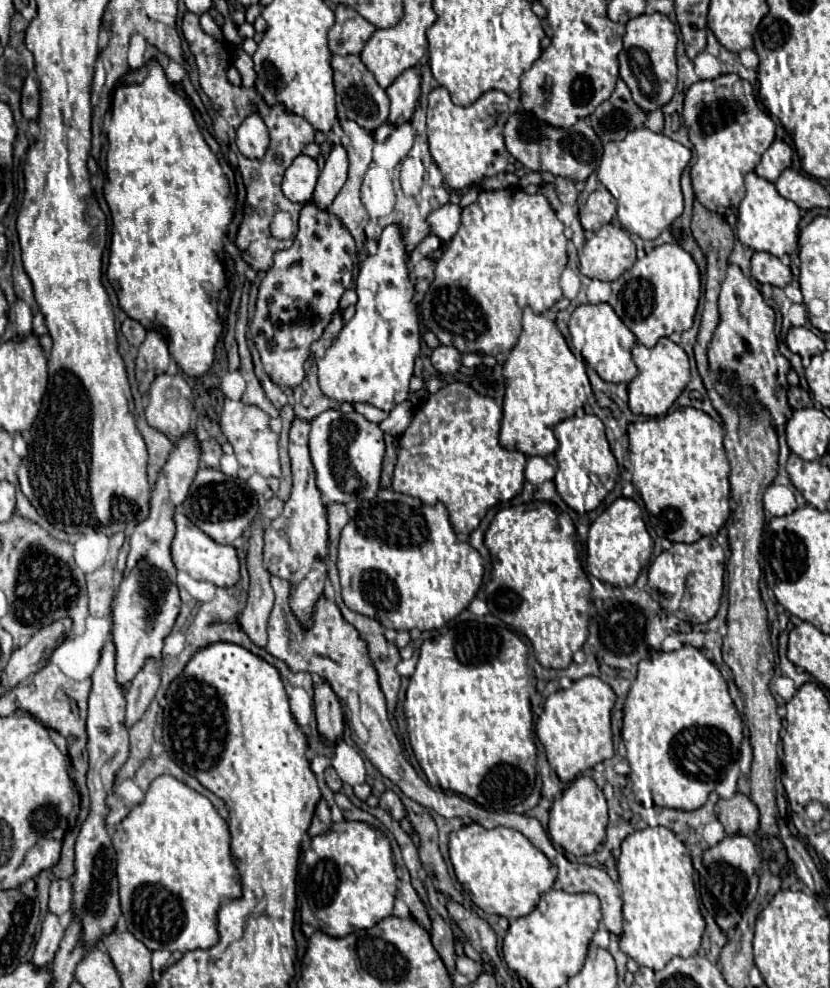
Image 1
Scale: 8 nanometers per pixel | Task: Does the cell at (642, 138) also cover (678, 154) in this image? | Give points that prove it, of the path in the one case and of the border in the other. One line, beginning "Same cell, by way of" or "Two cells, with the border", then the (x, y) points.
Same cell, by way of (658, 156)

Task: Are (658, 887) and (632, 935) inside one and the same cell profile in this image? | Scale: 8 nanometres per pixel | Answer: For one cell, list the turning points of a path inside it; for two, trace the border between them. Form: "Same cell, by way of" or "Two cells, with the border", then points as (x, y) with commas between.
Same cell, by way of (639, 909)

